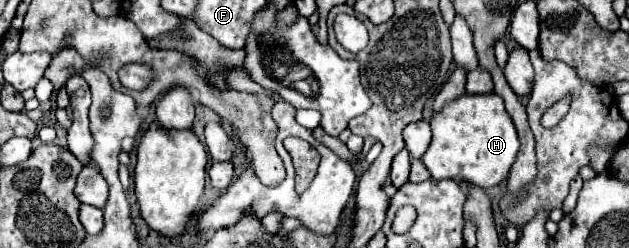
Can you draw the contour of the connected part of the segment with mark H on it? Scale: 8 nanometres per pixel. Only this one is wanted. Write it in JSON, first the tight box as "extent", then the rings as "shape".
{"extent":[421,93,519,189],"shape":[[[495,93],[463,95],[459,101],[451,101],[441,113],[433,115],[431,129],[433,141],[421,161],[433,179],[467,179],[473,185],[489,189],[509,177],[519,151],[519,137],[505,113],[501,97]]]}

